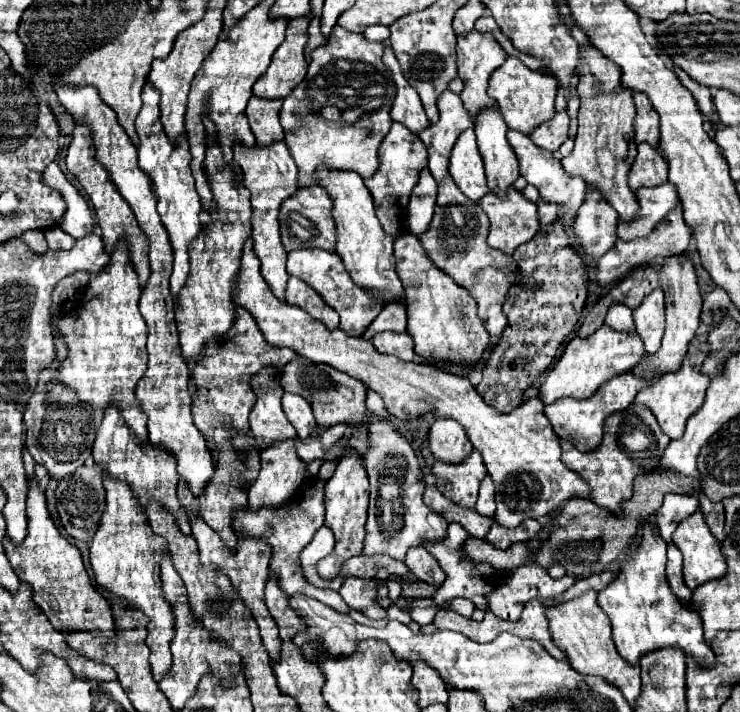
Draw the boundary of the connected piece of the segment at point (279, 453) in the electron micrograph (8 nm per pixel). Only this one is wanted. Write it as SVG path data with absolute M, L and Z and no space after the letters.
M292 439L284 441L284 445L272 445L272 449L264 449L260 453L260 473L256 481L248 487L248 509L258 511L262 507L280 509L306 479L306 465L300 465L300 457L296 449L292 449Z

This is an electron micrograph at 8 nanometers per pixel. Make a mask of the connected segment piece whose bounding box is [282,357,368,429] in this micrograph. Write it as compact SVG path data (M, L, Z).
M302 357L290 361L282 373L282 387L290 393L300 393L312 405L320 429L328 429L338 423L348 425L348 411L366 411L366 385L326 363L312 363Z

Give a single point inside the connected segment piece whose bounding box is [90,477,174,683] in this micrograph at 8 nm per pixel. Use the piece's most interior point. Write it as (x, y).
(125, 556)

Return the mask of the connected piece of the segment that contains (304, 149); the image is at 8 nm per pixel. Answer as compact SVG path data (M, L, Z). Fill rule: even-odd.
M336 25L332 29L332 35L328 39L328 45L312 51L312 65L308 65L308 73L304 81L300 81L288 97L284 97L284 105L280 109L280 123L284 127L284 143L288 145L296 165L298 165L298 187L310 187L316 185L316 169L320 165L326 165L336 171L354 171L362 179L368 179L376 173L378 161L378 147L386 133L390 131L392 119L390 119L390 107L396 95L396 87L392 85L388 69L384 69L382 57L382 43L370 43L360 33L346 31L344 27ZM326 103L336 103L336 113L340 113L338 121L324 119L322 107Z

